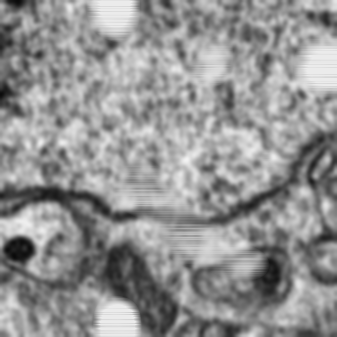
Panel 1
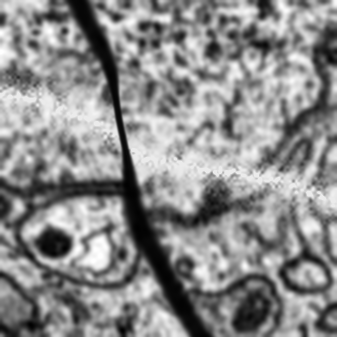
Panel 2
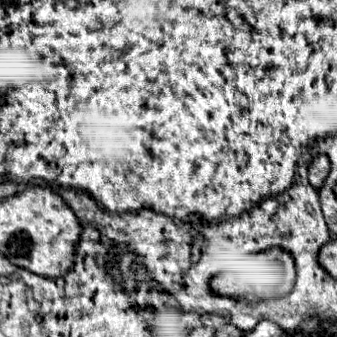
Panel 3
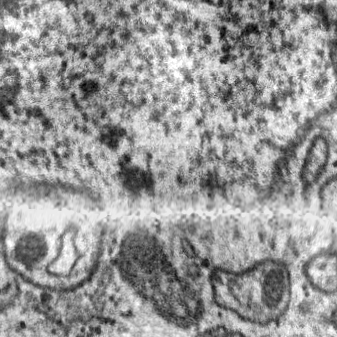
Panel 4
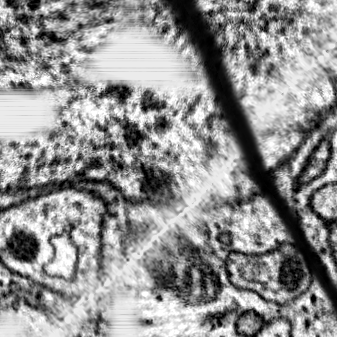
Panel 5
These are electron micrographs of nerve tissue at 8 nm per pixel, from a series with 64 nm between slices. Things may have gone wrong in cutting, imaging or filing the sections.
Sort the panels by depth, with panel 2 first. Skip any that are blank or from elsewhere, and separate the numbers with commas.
2, 5, 4, 1, 3

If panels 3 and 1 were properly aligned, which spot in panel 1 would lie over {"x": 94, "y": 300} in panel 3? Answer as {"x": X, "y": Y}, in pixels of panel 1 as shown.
{"x": 93, "y": 311}

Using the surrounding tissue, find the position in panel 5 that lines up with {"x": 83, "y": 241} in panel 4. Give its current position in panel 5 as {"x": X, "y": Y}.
{"x": 76, "y": 239}

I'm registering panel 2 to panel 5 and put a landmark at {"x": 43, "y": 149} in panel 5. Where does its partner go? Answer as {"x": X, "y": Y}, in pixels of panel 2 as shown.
{"x": 50, "y": 144}

